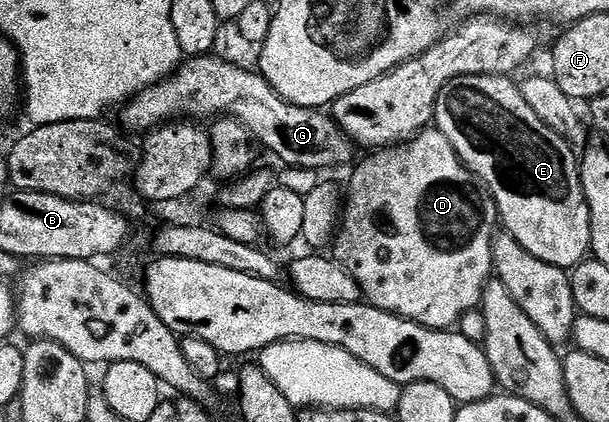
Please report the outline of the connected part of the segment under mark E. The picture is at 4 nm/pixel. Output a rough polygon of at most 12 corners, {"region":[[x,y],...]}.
{"region":[[504,75],[455,78],[433,123],[501,227],[573,270],[590,252],[575,149]]}

